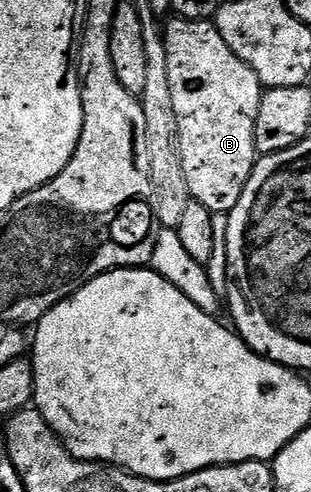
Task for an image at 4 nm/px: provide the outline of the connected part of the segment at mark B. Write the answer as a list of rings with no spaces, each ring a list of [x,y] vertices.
[[[172,18],[167,23],[162,28],[166,70],[170,70],[170,98],[174,102],[174,118],[178,118],[182,174],[186,174],[188,195],[213,214],[227,214],[238,206],[238,198],[242,198],[242,190],[256,169],[258,153],[254,142],[254,122],[258,122],[262,85],[254,70],[250,70],[250,66],[242,62],[230,46],[226,46],[226,38],[222,38],[212,20]]]

